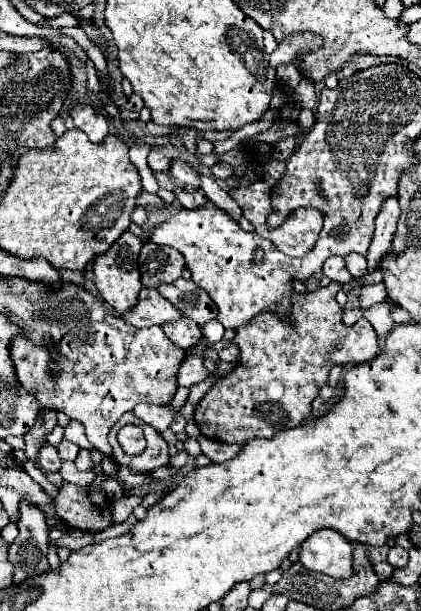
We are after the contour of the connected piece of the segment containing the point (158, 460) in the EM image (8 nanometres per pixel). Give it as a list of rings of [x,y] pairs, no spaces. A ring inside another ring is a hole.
[[[131,411],[131,413],[125,413],[125,415],[119,419],[119,423],[111,429],[111,433],[109,433],[109,443],[111,443],[111,447],[113,447],[113,459],[115,459],[115,463],[119,463],[119,465],[129,465],[133,471],[141,473],[141,471],[153,471],[153,469],[157,469],[157,467],[161,467],[161,465],[165,465],[165,463],[169,461],[169,445],[167,445],[167,441],[161,437],[161,433],[159,433],[157,429],[149,429],[149,425],[143,425],[143,423],[139,423],[139,427],[141,427],[143,433],[145,433],[147,447],[145,447],[145,451],[143,451],[141,455],[127,455],[127,453],[121,449],[119,441],[117,441],[117,431],[119,431],[125,423],[139,423],[139,419],[135,417],[133,411]]]

